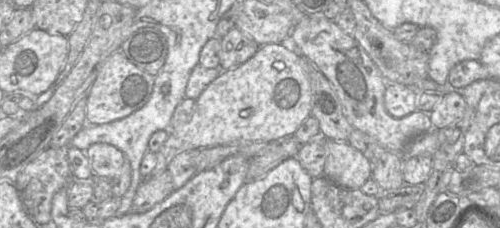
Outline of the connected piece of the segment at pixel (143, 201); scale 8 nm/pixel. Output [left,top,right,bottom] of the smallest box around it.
[129,170,173,212]

